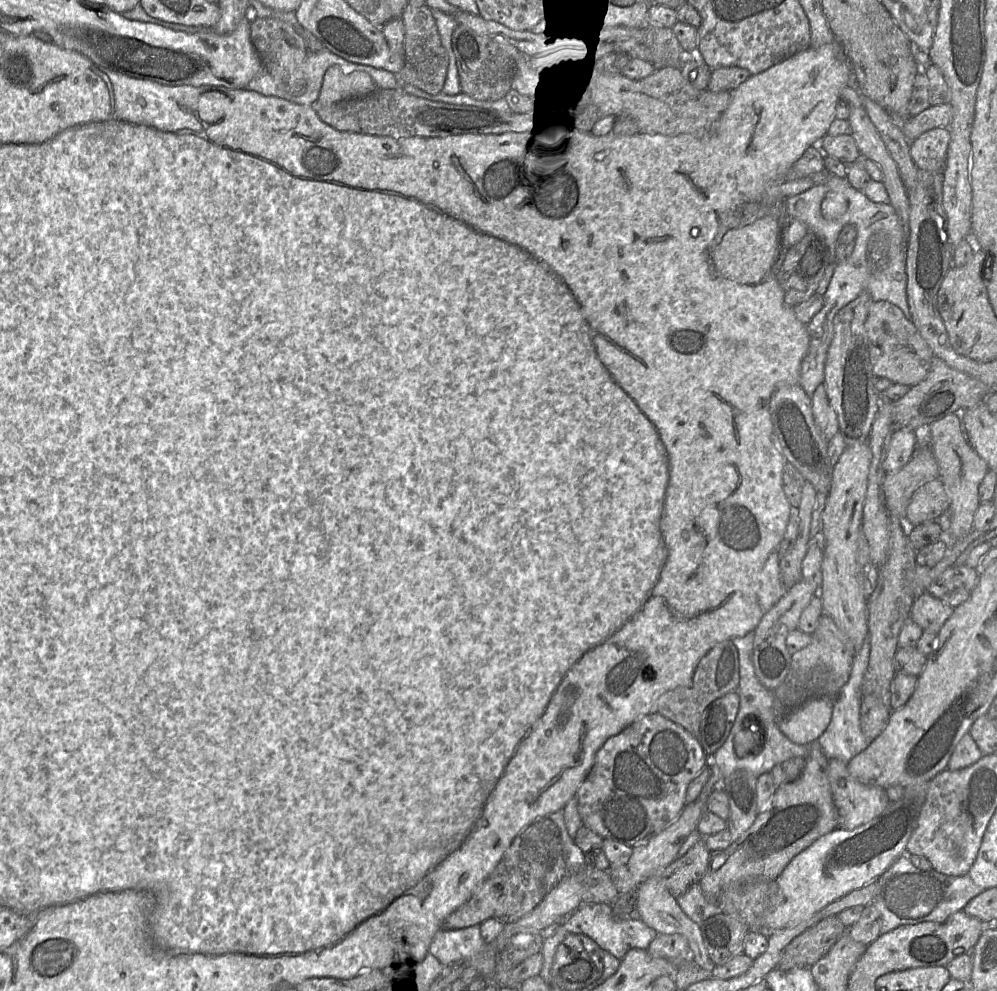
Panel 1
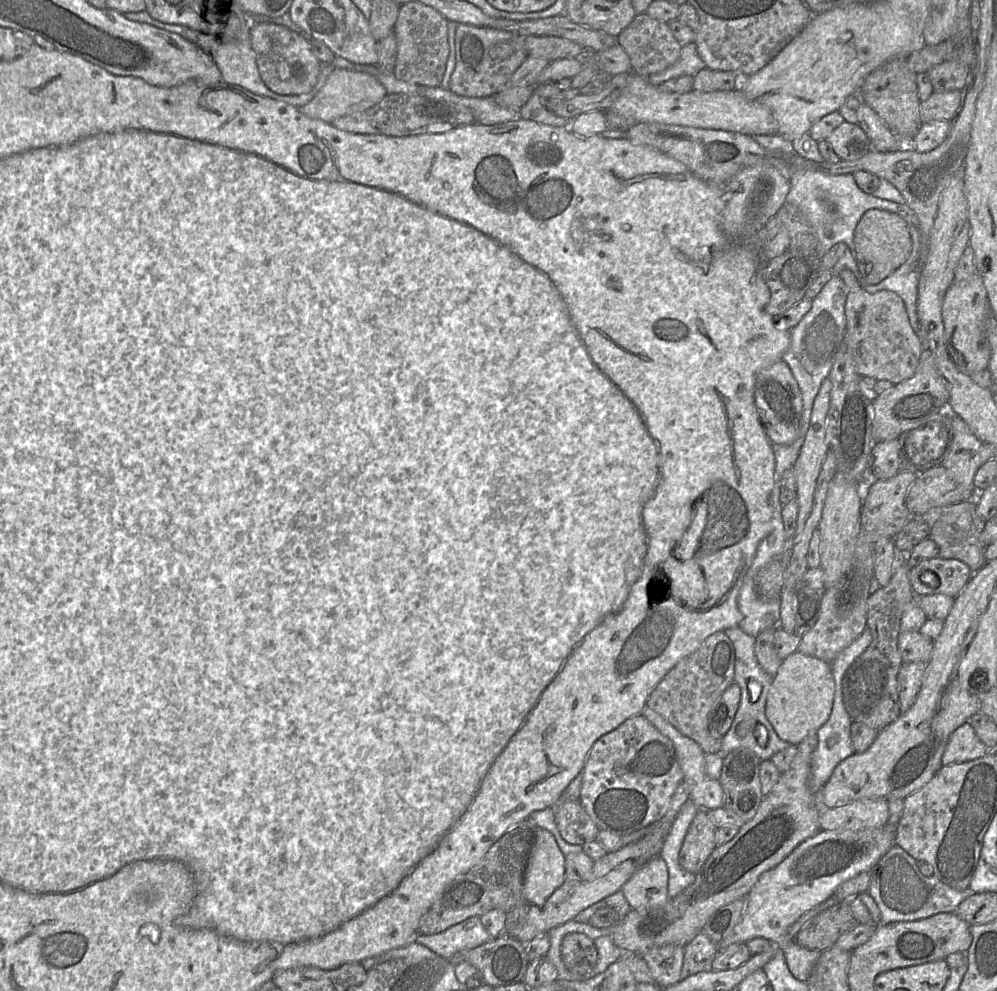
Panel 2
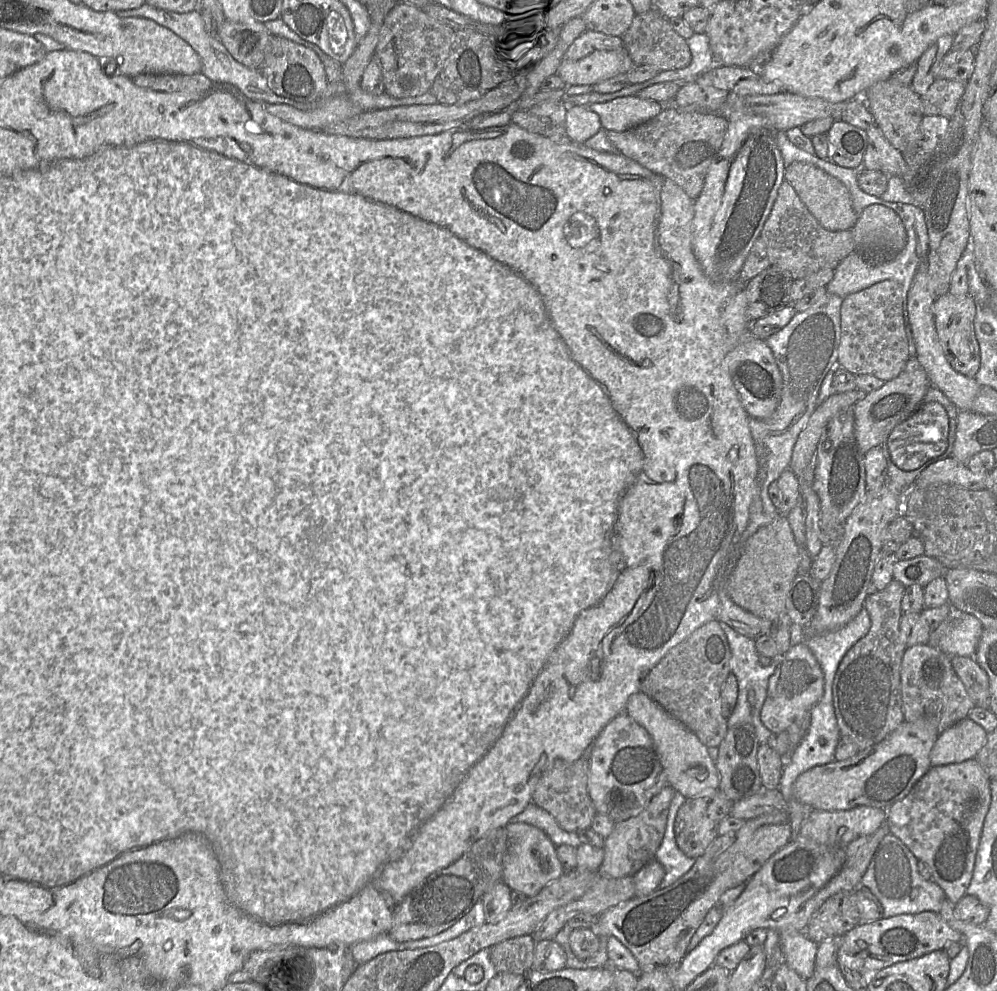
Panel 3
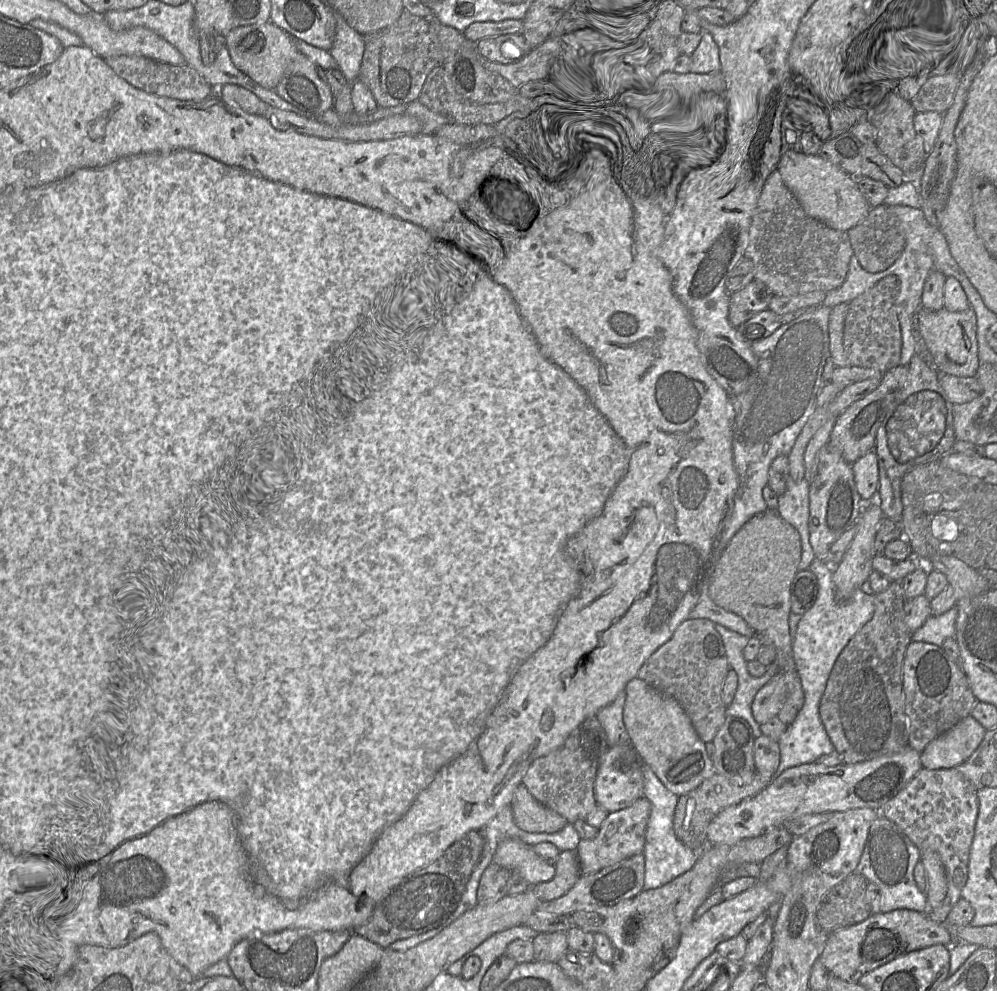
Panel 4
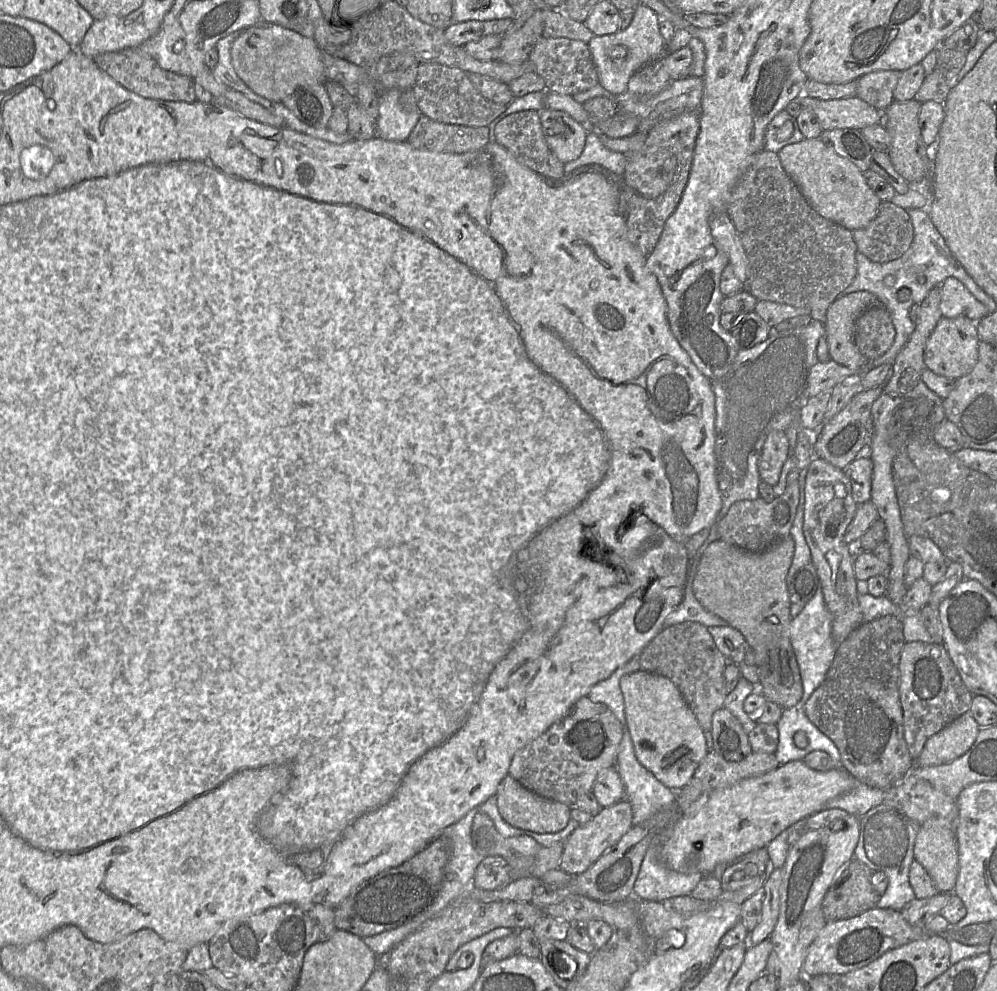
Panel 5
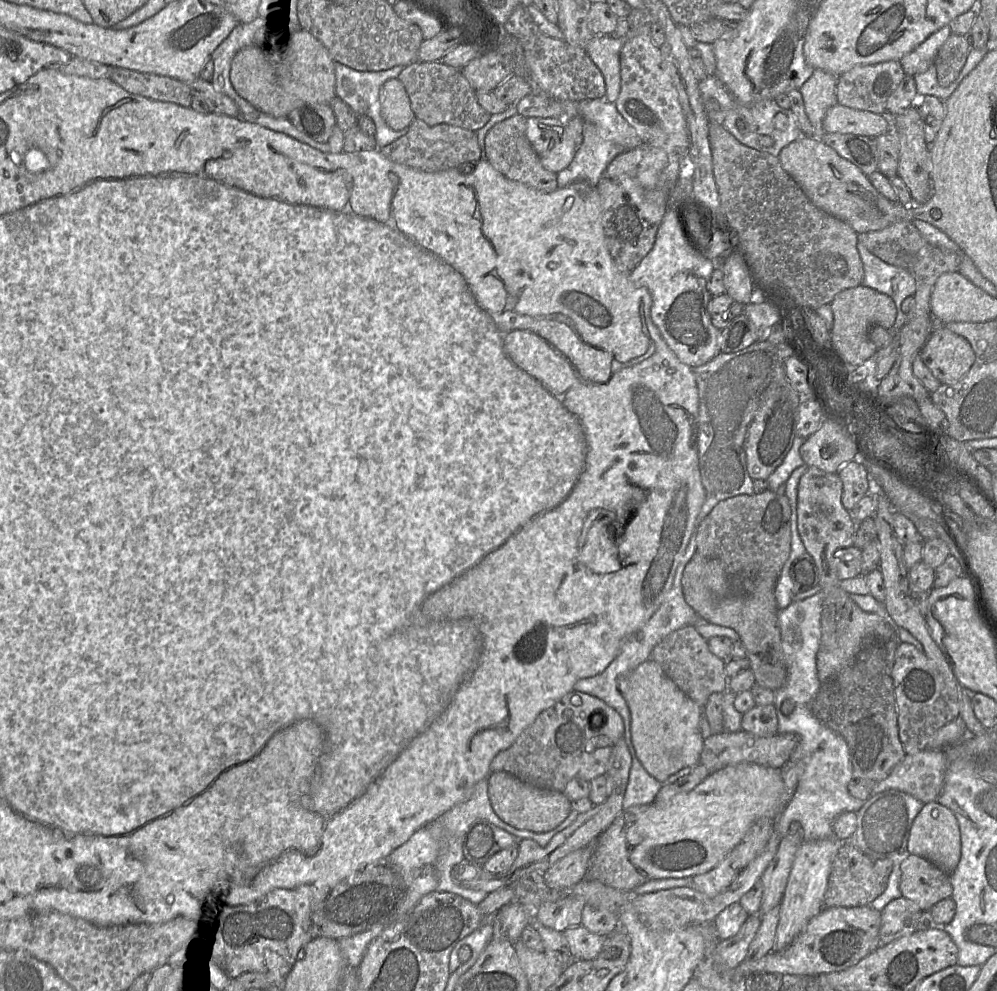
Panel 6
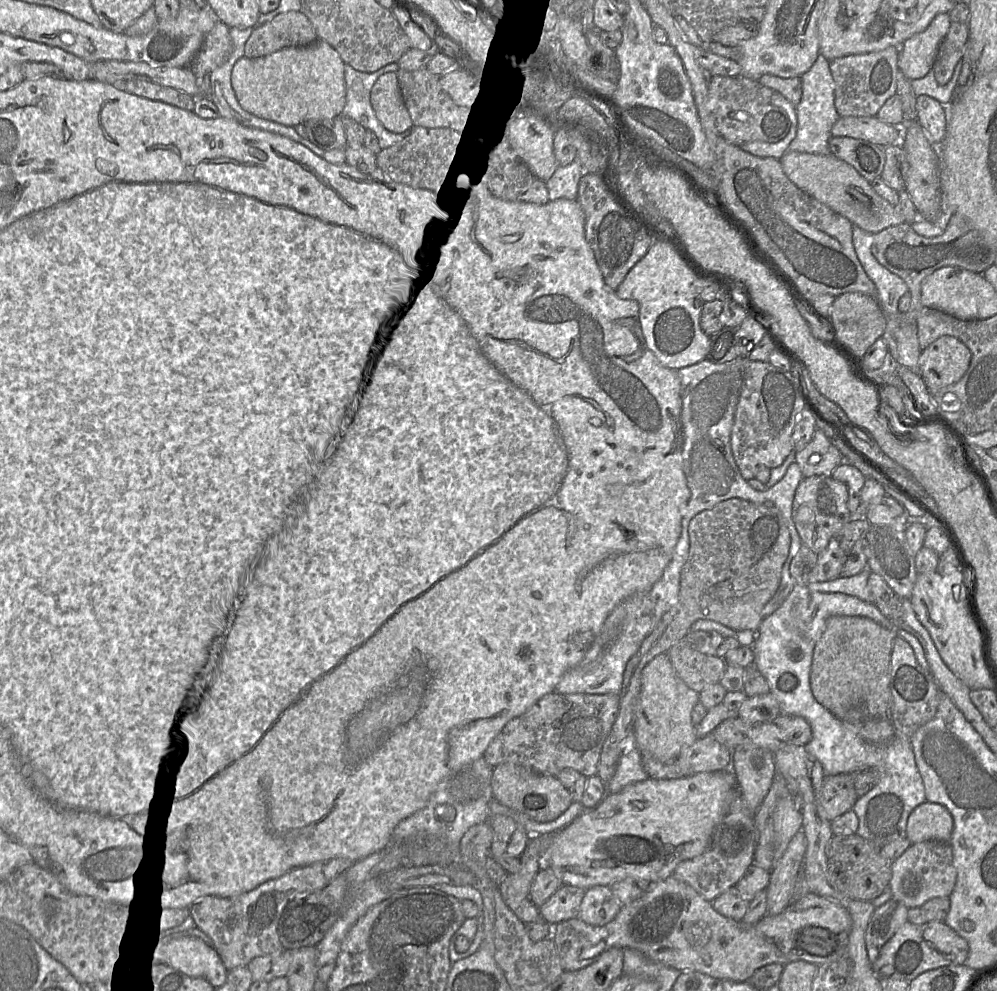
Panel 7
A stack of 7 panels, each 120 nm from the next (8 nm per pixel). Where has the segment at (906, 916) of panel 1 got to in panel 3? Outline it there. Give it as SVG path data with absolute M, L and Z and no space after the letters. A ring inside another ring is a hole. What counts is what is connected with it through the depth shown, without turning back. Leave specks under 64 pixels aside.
M888 833L879 843L861 886L870 890L882 905L882 917L900 914L918 914L924 911L939 913L946 895L933 880L925 880L918 872L918 859L908 847L892 833Z

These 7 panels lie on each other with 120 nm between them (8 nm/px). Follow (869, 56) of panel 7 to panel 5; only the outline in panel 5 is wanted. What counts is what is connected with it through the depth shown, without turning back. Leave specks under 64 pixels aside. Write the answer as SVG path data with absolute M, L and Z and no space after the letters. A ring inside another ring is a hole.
M879 70L862 75L857 79L856 97L879 111L885 111L894 100L893 92L901 71Z

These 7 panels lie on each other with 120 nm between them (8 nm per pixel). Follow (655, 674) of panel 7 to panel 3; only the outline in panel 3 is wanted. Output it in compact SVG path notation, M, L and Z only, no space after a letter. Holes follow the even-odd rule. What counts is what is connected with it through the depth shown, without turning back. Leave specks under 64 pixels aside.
M639 690L629 696L624 713L645 728L652 738L667 777L667 786L673 787L686 799L719 789L719 773L708 754L707 747L691 730L657 702Z

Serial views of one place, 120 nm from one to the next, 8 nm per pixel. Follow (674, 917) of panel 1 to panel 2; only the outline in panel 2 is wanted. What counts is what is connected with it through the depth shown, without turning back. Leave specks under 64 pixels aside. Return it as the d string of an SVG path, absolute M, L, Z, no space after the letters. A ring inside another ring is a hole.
M657 856L638 869L621 890L632 909L658 909L669 899L668 879L667 864Z

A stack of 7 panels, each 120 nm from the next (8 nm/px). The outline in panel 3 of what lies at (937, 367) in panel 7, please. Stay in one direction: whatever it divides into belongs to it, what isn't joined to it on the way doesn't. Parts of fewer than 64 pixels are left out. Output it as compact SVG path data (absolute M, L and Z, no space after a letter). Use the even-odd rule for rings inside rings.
M947 292L933 304L935 327L939 342L950 365L957 372L975 378L980 369L981 353L974 329L976 304L969 295L954 296Z

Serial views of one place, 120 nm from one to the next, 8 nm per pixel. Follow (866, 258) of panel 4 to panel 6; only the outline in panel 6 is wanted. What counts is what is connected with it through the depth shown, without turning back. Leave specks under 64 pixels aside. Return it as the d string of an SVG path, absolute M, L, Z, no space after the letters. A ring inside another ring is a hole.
M909 221L896 222L881 230L858 234L858 242L862 242L873 255L885 263L906 270L915 279L916 304L912 311L906 314L906 321L909 322L915 317L931 317L930 300L934 285L942 274L958 272L962 252L954 253L929 244Z

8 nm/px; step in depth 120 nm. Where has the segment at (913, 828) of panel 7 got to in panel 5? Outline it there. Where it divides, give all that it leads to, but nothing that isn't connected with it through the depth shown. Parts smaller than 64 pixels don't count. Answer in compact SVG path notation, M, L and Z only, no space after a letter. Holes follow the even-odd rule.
M921 825L914 844L914 860L924 867L939 893L953 893L959 872L954 830Z

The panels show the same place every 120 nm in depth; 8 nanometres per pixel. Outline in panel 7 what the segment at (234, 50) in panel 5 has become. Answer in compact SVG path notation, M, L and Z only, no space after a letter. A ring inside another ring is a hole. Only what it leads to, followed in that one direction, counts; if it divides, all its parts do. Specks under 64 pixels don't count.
M321 39L307 46L284 48L263 57L243 56L232 69L231 84L244 110L255 116L288 126L296 126L309 120L338 117L346 103L344 62L333 47Z

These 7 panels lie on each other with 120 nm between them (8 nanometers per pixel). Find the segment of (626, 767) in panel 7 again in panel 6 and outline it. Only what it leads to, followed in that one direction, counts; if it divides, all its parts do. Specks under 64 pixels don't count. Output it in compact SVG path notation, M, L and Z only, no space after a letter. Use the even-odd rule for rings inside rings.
M624 731L623 737L631 755L631 767L623 797L623 808L651 804L654 802L662 783L651 776L638 760L632 743L631 731Z

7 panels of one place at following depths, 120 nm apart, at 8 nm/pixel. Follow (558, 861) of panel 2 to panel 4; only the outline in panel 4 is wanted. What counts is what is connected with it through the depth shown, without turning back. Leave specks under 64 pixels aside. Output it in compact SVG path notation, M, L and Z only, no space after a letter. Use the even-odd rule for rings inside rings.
M518 839L502 841L493 856L492 862L517 872L530 886L550 881L554 878L556 869L536 854L533 846Z

